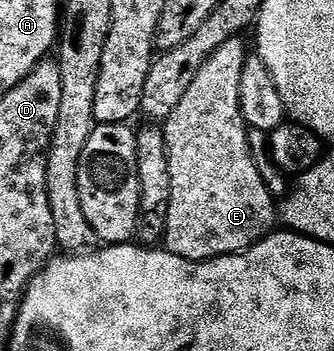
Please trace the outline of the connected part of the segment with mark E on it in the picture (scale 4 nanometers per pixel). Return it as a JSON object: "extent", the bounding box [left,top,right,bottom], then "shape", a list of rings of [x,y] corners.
{"extent":[162,35,278,261],"shape":[[[240,35],[231,37],[230,40],[226,43],[222,43],[222,45],[206,59],[206,63],[202,63],[202,71],[198,71],[198,75],[194,75],[194,83],[190,83],[190,88],[186,91],[186,95],[182,95],[182,103],[178,103],[178,107],[174,107],[174,111],[162,125],[164,138],[166,139],[168,162],[170,163],[170,203],[168,204],[168,214],[166,215],[163,244],[166,246],[168,252],[178,255],[182,259],[190,259],[191,261],[212,261],[215,257],[244,253],[247,249],[257,245],[262,238],[267,237],[269,233],[273,232],[275,225],[272,224],[278,221],[277,202],[274,200],[272,192],[266,187],[262,175],[258,175],[258,167],[254,167],[254,159],[252,158],[250,143],[248,142],[249,128],[245,125],[242,115],[240,114],[238,87],[242,81],[244,60],[250,55],[249,50],[244,50],[244,39],[245,38]]]}

